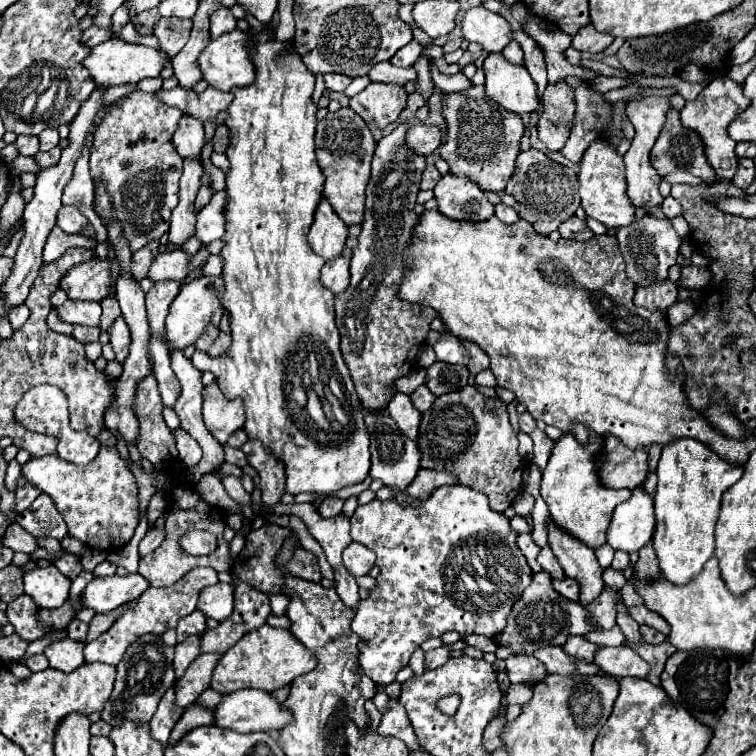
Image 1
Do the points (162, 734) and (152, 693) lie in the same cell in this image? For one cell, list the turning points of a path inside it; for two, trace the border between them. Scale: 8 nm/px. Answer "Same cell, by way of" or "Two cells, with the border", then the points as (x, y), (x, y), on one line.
Two cells, with the border (149, 722), (152, 718), (152, 715), (154, 715), (154, 713), (157, 711), (159, 702), (162, 700), (164, 693), (173, 684), (175, 684)

